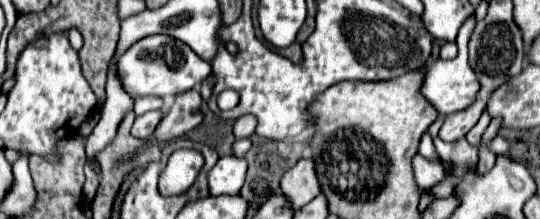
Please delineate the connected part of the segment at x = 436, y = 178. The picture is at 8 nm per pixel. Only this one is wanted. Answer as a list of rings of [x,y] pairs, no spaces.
[[[416,154],[416,156],[414,156],[412,166],[414,166],[416,184],[418,184],[420,190],[432,188],[434,184],[438,184],[438,182],[446,176],[444,166],[442,166],[438,160],[428,160],[428,158],[424,158],[422,154]]]

